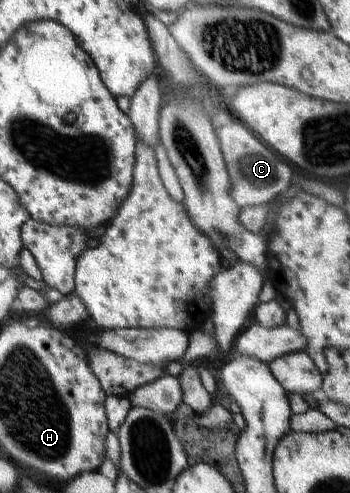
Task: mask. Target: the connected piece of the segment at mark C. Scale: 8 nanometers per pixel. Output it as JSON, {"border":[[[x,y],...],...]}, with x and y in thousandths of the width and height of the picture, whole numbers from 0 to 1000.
{"border":[[[669,239],[666,252],[617,262],[617,274],[657,357],[657,396],[686,424],[774,412],[834,377],[837,349],[826,333],[814,333],[794,310],[757,294],[694,247]]]}

